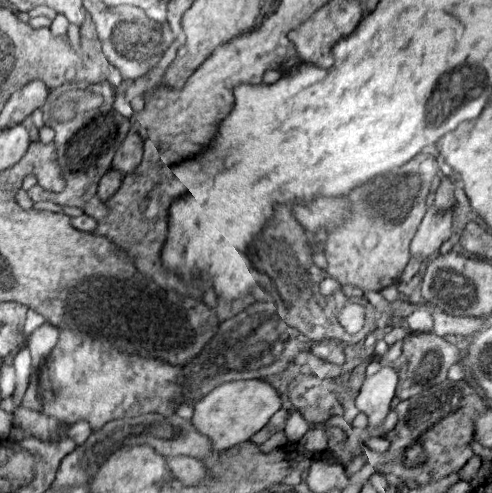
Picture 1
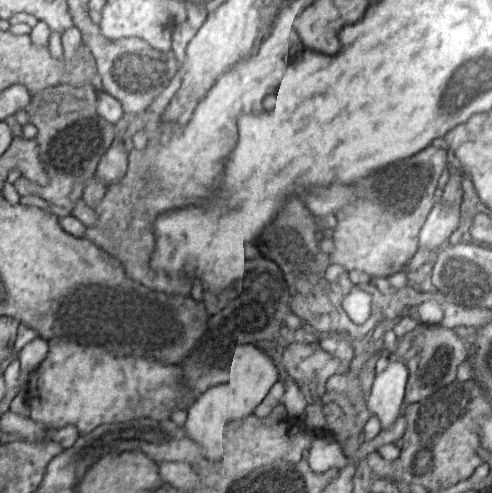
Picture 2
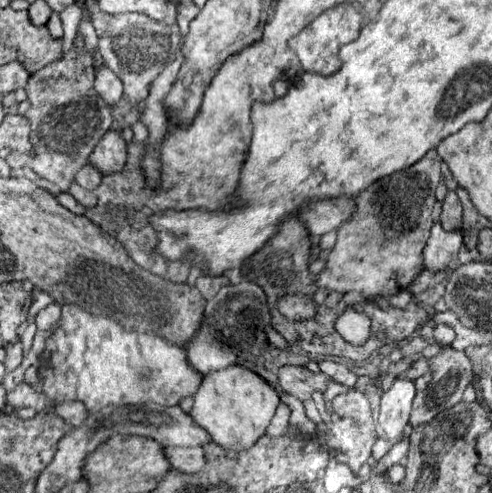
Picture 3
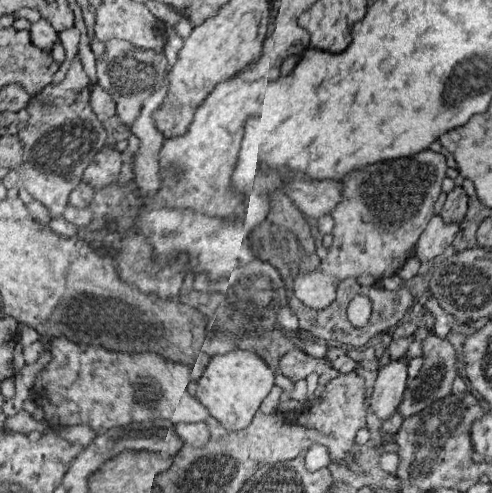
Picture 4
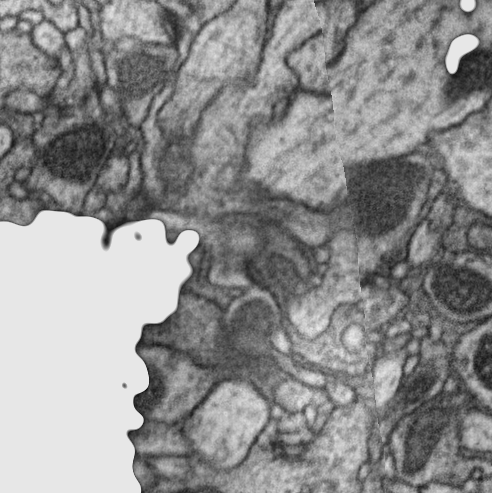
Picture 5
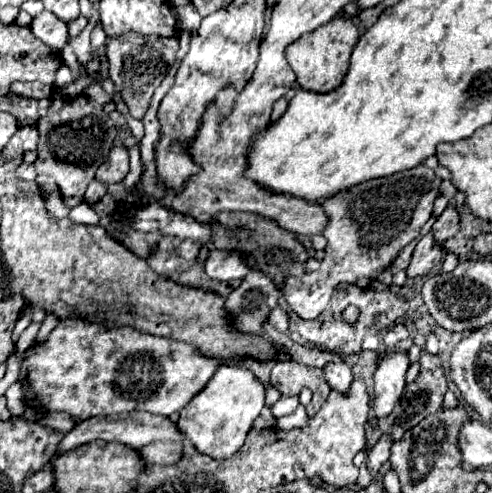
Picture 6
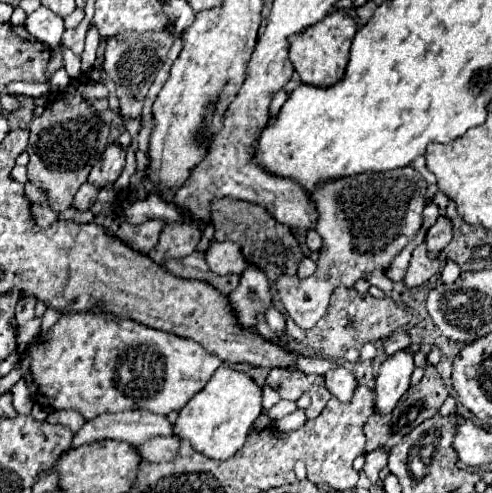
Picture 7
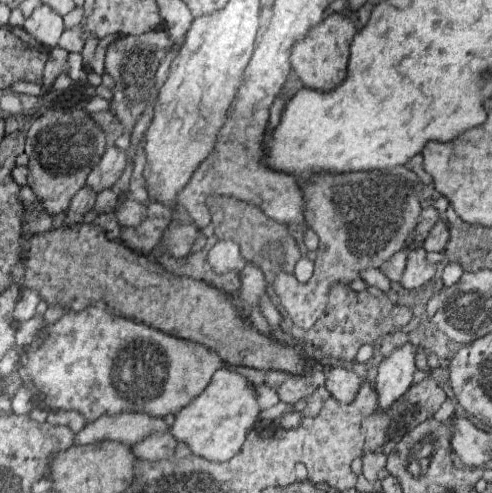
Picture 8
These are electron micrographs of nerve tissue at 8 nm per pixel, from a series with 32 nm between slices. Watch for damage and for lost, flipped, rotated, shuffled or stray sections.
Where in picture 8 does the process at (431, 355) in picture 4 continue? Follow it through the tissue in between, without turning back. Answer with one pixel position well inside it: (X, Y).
(383, 431)

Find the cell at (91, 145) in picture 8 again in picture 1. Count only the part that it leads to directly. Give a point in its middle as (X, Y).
(87, 145)

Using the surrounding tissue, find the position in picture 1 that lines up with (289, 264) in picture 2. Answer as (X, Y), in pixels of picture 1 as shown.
(282, 277)

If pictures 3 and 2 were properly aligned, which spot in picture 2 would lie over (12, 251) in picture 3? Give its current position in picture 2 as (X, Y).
(8, 284)

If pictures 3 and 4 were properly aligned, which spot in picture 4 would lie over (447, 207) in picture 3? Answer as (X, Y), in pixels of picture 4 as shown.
(454, 196)

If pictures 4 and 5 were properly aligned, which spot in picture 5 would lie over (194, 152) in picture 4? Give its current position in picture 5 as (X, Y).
(197, 151)

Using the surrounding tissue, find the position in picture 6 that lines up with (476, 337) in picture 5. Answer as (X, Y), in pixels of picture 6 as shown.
(473, 345)

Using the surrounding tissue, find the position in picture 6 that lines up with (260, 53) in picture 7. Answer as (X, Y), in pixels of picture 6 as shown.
(261, 62)

